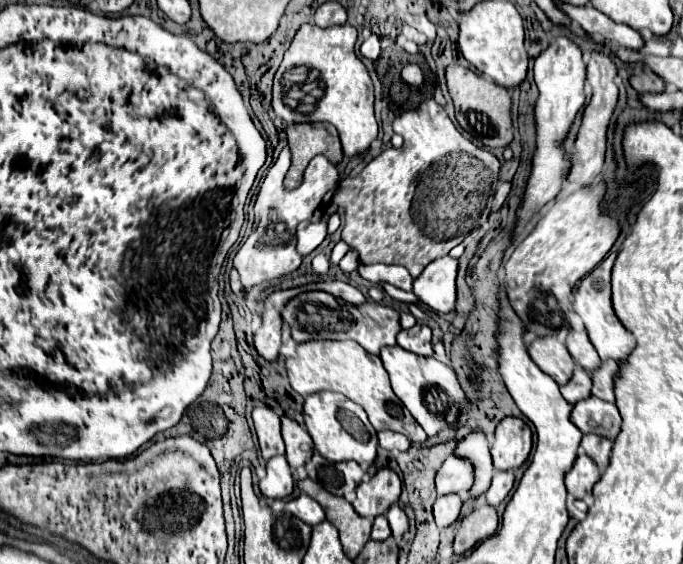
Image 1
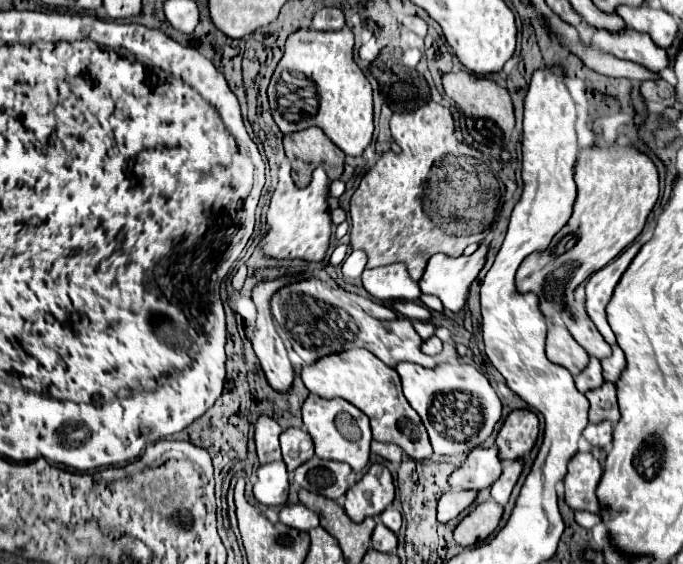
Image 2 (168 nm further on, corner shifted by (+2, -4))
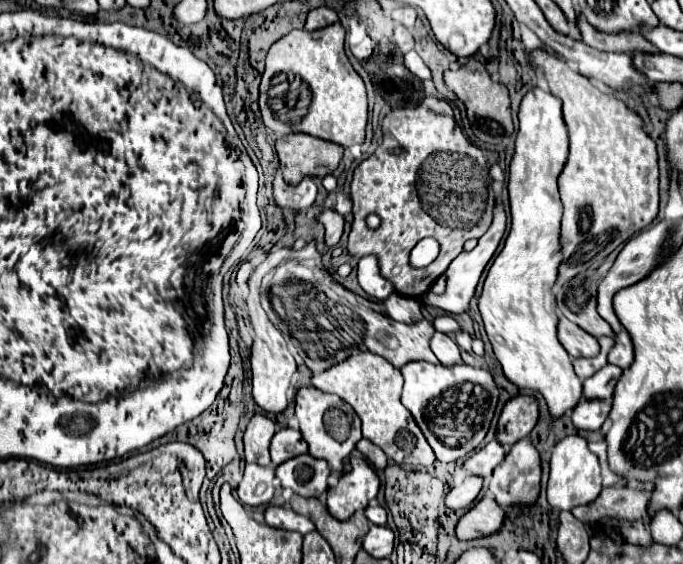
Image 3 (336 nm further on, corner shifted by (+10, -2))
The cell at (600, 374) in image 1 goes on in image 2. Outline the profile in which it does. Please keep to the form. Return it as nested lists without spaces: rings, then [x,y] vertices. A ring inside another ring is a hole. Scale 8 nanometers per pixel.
[[[615,342],[615,346],[613,346],[613,354],[611,354],[609,358],[603,358],[601,364],[603,364],[603,376],[605,376],[605,380],[617,382],[617,378],[619,378],[621,372],[625,370],[625,354],[623,354],[623,350],[617,346],[617,342]]]

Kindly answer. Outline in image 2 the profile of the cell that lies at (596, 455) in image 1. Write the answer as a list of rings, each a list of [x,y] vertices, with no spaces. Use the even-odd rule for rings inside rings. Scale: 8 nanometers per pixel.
[[[599,422],[599,424],[587,424],[583,436],[593,448],[607,448],[611,442],[611,432],[613,432],[611,422]]]

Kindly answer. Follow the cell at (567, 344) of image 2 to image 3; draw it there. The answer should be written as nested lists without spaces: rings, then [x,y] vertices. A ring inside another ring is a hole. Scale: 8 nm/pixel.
[[[559,318],[557,338],[571,358],[591,358],[599,352],[597,338],[589,336],[587,332],[581,332],[581,328],[577,328],[573,322],[565,318]]]

